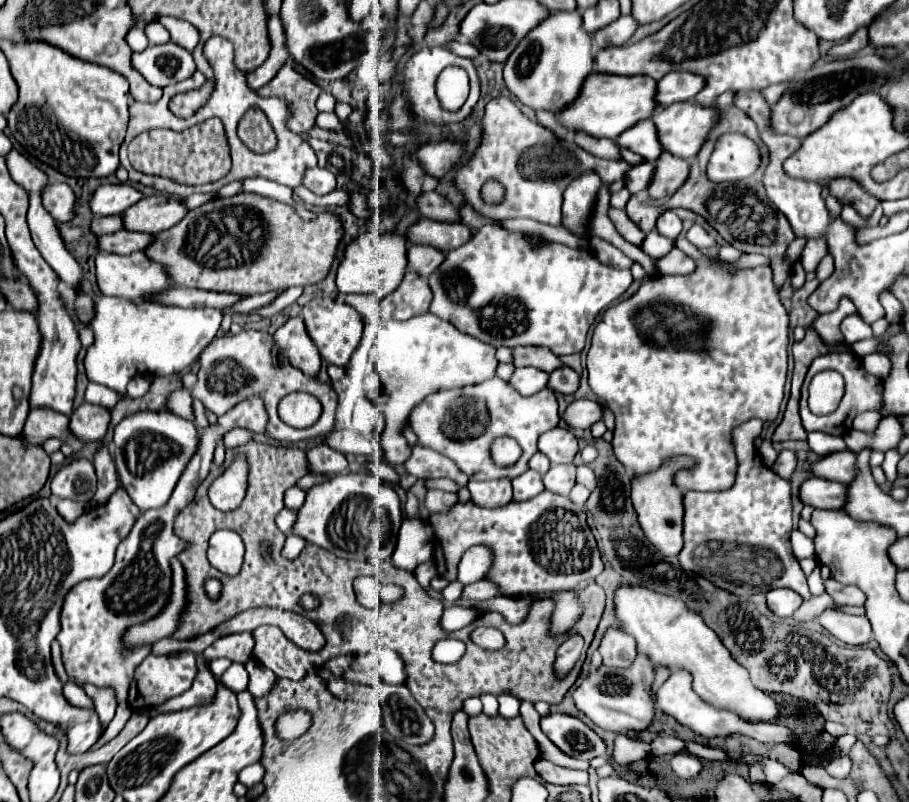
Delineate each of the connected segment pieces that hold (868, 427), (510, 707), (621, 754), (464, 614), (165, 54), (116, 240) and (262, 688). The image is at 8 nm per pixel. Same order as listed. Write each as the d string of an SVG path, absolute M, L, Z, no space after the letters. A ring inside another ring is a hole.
M862 412L854 418L854 428L856 430L862 430L862 432L872 432L878 424L880 416L876 412Z
M500 696L500 714L504 714L506 718L516 718L520 716L520 700L514 696Z
M618 734L614 742L614 760L618 764L630 764L646 758L648 754L650 754L650 744L642 740L632 740L626 734Z
M446 606L444 614L440 618L440 628L444 632L454 632L460 630L464 626L468 626L472 620L478 618L478 610L476 608L464 608L464 606Z
M174 42L148 46L144 52L134 52L132 68L140 72L148 84L158 88L186 80L196 70L192 54L176 46Z
M120 230L114 234L106 234L98 238L98 248L104 252L114 252L114 254L132 254L138 250L144 250L150 244L152 236L142 234L142 232L130 232L130 230Z
M250 660L246 662L246 670L250 674L250 682L248 682L248 692L252 692L252 696L262 696L270 690L270 684L274 684L276 676L274 672L270 672L266 666Z

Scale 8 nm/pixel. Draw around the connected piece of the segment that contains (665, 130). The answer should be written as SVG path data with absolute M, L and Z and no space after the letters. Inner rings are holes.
M678 102L654 112L652 122L666 152L684 160L692 160L716 118L718 112L714 106L702 108L694 102Z

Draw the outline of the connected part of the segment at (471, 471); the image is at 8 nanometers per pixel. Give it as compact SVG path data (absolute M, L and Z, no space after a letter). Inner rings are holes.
M490 378L490 380L486 380L486 382L482 382L474 388L458 388L458 390L450 390L450 392L438 392L438 394L426 398L424 404L414 408L414 412L410 416L410 426L412 426L414 434L418 436L420 446L430 448L434 452L440 452L442 456L456 462L456 466L468 476L468 480L480 478L482 482L484 480L498 480L498 478L514 480L516 476L526 472L530 456L538 450L536 444L538 444L540 434L556 428L558 422L560 422L558 400L556 400L556 394L550 388L544 388L544 390L540 390L532 396L518 396L518 392L514 392L514 388L510 388L510 384L500 380L500 378ZM494 436L512 436L522 446L524 452L522 452L518 464L514 464L514 468L498 468L490 460L486 444L490 444L490 440L494 440Z

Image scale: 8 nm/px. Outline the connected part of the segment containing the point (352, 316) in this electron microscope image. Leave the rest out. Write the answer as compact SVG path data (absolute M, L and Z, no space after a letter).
M314 298L302 308L302 318L304 318L304 324L308 328L310 338L314 340L314 344L320 350L320 356L328 364L346 366L352 352L356 350L356 346L362 338L362 326L364 326L362 316L348 304L334 302L332 298Z

